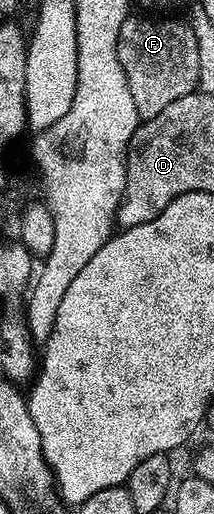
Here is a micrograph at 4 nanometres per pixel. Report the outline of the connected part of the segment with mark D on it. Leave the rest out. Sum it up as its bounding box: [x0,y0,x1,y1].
[117,90,197,228]

